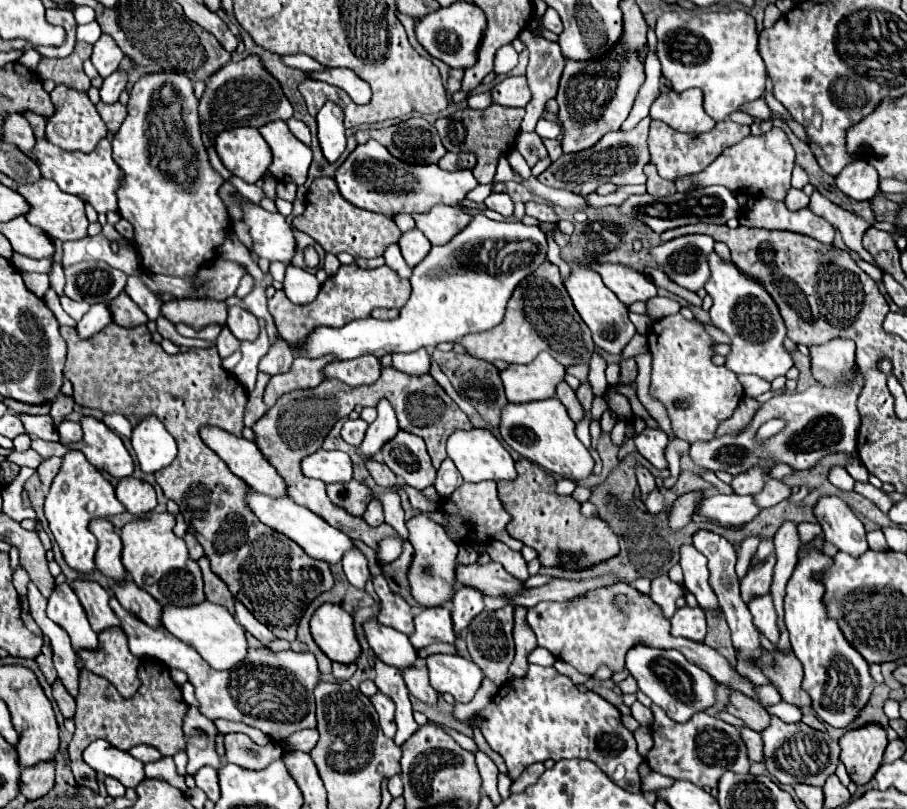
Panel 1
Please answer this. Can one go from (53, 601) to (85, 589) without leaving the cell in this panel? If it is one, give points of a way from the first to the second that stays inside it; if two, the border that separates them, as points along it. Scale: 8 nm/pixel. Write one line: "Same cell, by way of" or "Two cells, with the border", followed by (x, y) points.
Two cells, with the border (74, 590), (86, 611), (92, 630), (97, 633)

